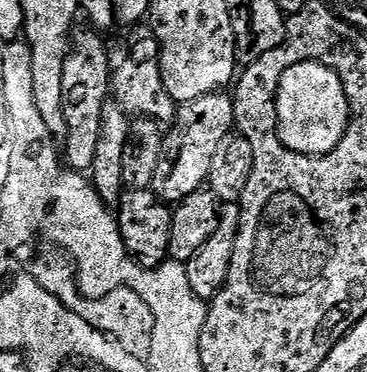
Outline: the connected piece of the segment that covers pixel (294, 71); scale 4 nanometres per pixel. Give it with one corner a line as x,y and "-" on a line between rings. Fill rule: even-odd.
307,61
280,72
275,102
277,135
286,149
302,156
314,158
331,153
348,129
351,109
341,79
321,63

